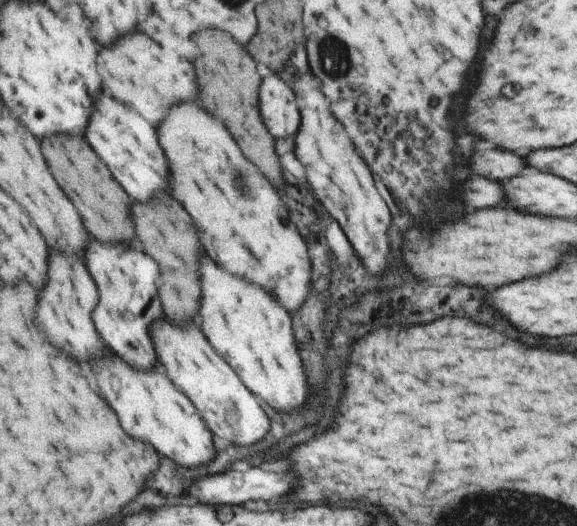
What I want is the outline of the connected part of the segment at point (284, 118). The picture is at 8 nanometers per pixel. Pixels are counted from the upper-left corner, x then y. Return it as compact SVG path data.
M279 72L269 73L269 78L263 77L260 110L262 119L276 139L297 136L302 126L300 108L298 96Z

